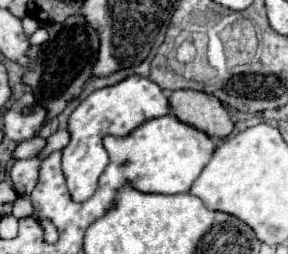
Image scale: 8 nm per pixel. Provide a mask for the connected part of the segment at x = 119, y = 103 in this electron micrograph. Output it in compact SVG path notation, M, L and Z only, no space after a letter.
M129 76L115 86L95 90L79 104L79 108L69 118L67 130L71 134L71 142L63 148L63 174L73 200L89 200L97 188L97 180L103 168L109 164L109 156L103 148L103 138L107 134L125 136L137 128L137 124L169 114L169 104L165 104L165 100L167 94L155 82L141 76Z

